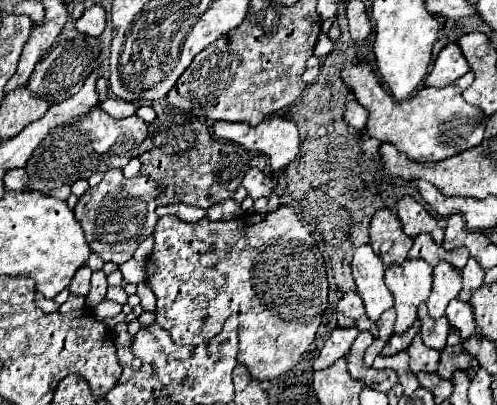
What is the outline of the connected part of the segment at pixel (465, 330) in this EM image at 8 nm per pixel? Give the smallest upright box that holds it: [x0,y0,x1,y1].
[445,299,477,339]

